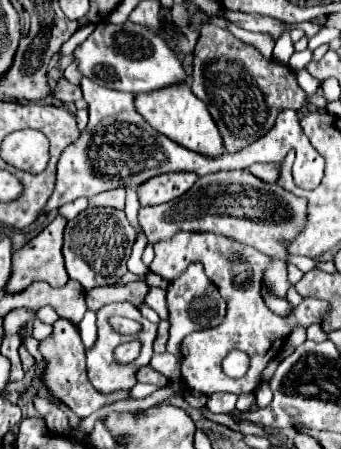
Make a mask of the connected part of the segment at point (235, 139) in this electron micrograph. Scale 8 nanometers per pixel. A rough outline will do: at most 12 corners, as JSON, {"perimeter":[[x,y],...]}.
{"perimeter":[[214,24],[194,48],[192,94],[226,152],[262,138],[306,94],[288,66]]}

